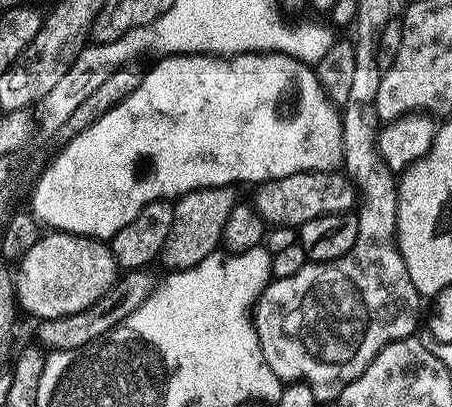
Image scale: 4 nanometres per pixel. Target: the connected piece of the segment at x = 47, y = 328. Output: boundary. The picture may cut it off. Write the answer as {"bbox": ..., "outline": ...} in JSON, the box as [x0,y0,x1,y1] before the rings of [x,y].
{"bbox":[36,271,155,353],"outline":[[[145,271],[126,272],[124,275],[118,276],[117,280],[113,282],[113,286],[98,301],[91,303],[91,307],[87,307],[83,311],[75,311],[75,315],[47,317],[38,320],[36,322],[38,342],[36,341],[36,344],[42,350],[58,353],[59,351],[75,351],[75,347],[83,347],[87,343],[99,339],[99,335],[120,325],[123,318],[131,315],[131,311],[135,311],[135,307],[139,307],[139,303],[143,303],[143,299],[147,299],[147,295],[155,284],[154,278],[149,278],[147,274],[148,272]]]}

